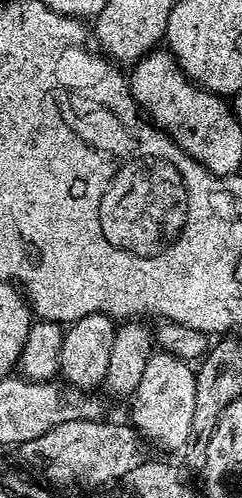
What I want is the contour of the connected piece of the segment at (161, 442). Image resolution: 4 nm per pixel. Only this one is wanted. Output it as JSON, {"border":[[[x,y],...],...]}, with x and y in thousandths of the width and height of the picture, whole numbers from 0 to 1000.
{"border":[[[636,705],[632,717],[591,741],[591,759],[541,797],[541,851],[603,894],[636,892],[682,908],[744,910],[760,902],[789,871],[789,839],[806,833],[810,765],[810,745],[769,725],[723,719],[702,707]]]}

